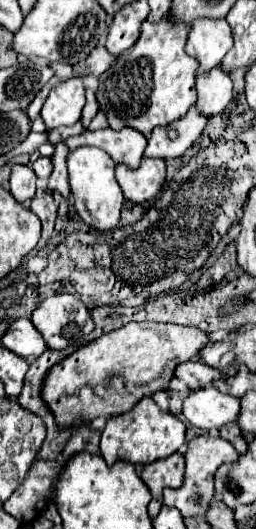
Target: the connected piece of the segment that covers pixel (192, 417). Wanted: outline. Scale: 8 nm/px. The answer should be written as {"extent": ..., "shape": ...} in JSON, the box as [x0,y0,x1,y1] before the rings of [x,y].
{"extent":[183,385,239,431],"shape":[[[213,385],[201,387],[183,399],[183,415],[191,425],[215,431],[229,421],[237,421],[239,399],[229,393],[221,393]]]}

